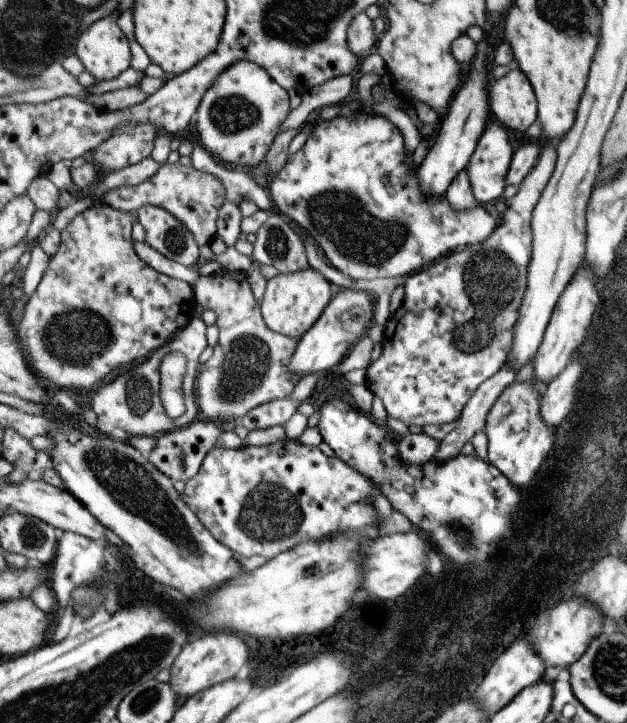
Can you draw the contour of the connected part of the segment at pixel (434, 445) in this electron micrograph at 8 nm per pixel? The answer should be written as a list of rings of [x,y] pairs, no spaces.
[[[423,432],[409,433],[398,440],[398,449],[403,462],[415,466],[429,463],[435,458],[440,451],[440,442]]]

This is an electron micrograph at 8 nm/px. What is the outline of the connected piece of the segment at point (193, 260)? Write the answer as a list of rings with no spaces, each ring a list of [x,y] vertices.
[[[146,206],[138,213],[138,221],[145,231],[145,241],[152,248],[185,267],[199,266],[200,245],[182,221],[157,206]]]

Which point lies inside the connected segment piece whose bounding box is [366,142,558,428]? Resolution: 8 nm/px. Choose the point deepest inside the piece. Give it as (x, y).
(455, 330)

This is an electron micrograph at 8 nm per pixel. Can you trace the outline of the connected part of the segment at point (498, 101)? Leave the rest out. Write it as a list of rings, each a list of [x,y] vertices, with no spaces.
[[[513,68],[489,85],[490,111],[506,129],[527,132],[539,119],[538,98],[530,78],[521,68]]]

